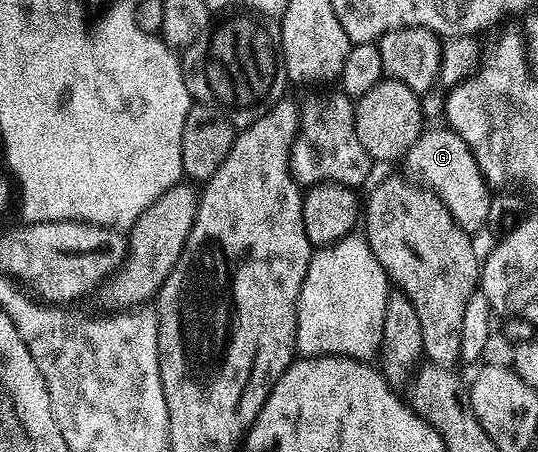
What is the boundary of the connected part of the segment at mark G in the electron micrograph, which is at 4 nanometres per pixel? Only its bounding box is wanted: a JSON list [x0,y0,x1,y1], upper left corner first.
[403,128,491,232]

